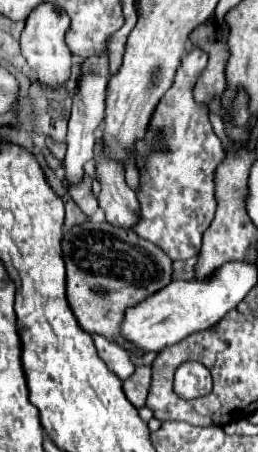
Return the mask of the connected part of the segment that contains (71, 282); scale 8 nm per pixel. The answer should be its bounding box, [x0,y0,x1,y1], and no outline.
[61,223,171,353]

